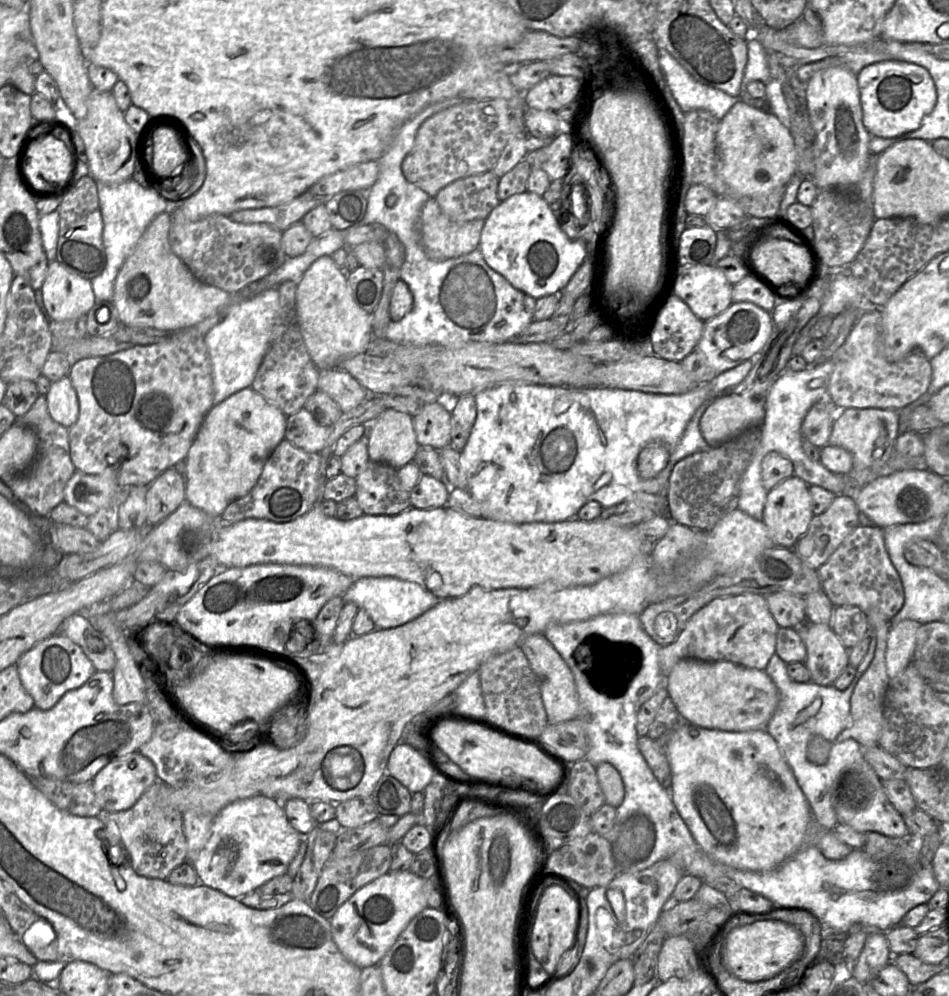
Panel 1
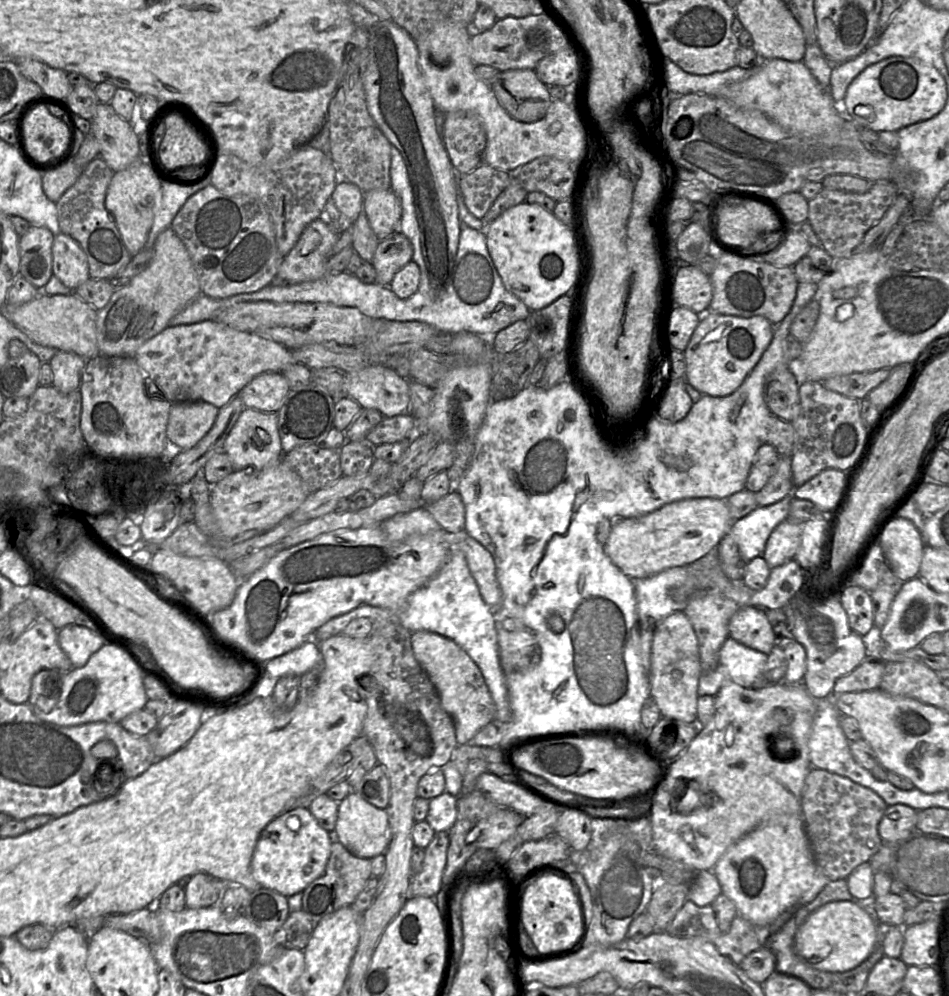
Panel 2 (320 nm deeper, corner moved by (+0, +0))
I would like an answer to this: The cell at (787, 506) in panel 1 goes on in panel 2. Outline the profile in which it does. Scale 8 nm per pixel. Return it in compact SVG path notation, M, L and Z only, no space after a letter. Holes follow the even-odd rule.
M785 519L771 532L762 557L770 569L795 559L802 539L802 524Z

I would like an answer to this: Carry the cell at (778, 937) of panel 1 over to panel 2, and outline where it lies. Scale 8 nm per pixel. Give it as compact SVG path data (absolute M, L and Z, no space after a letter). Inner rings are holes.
M832 901L824 906L820 907L818 910L813 912L809 918L805 921L805 923L799 928L796 939L795 939L795 952L799 957L807 961L813 967L827 972L843 972L847 970L851 970L861 964L873 951L875 946L879 943L879 921L875 922L869 913L861 907L859 904L855 903L854 901Z

